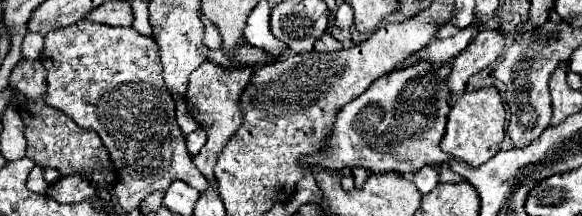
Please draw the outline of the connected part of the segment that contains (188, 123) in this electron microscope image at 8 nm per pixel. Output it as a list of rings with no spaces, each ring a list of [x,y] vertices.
[[[176,100],[176,122],[180,124],[184,134],[190,134],[190,132],[194,132],[198,128],[194,118],[190,114],[186,114],[186,102],[184,100]]]

